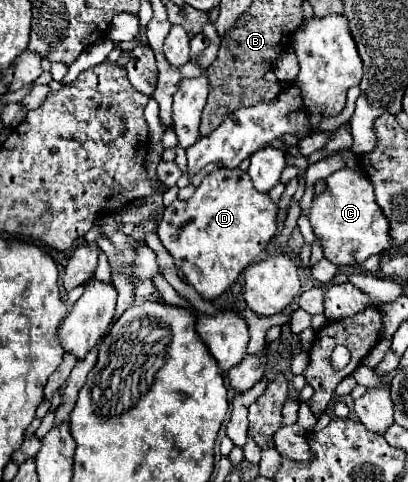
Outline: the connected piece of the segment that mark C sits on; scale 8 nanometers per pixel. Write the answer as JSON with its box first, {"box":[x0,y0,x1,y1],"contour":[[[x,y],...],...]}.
{"box":[307,166,391,266],"contour":[[[343,166],[325,178],[325,192],[317,194],[307,210],[315,236],[321,240],[323,254],[337,266],[355,266],[391,246],[389,222],[373,196],[373,184],[361,172]]]}

